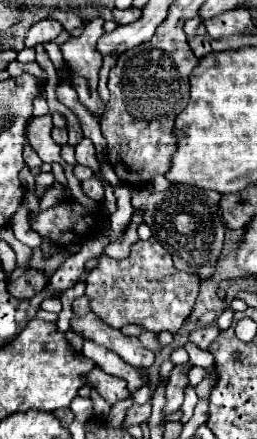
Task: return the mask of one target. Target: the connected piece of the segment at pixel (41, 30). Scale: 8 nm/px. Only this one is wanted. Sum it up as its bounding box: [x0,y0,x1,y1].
[25,19,61,47]

